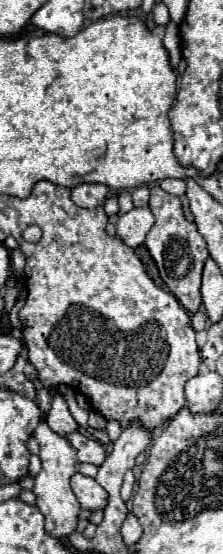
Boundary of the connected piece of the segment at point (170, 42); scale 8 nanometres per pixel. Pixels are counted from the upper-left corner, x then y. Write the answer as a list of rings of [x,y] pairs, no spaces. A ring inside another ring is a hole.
[[[169,22],[165,26],[165,36],[163,36],[163,46],[167,48],[169,52],[169,58],[171,58],[171,64],[173,68],[179,64],[181,60],[181,50],[179,50],[179,26],[175,22]]]

